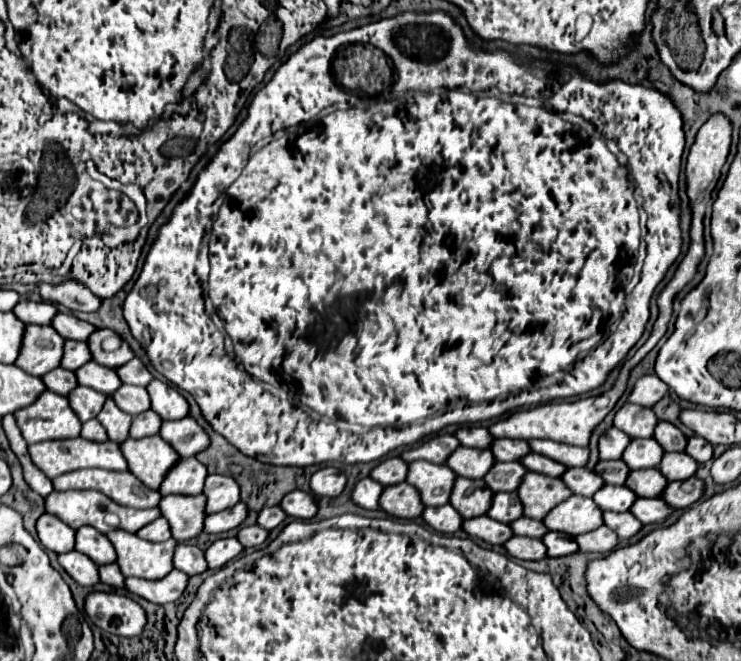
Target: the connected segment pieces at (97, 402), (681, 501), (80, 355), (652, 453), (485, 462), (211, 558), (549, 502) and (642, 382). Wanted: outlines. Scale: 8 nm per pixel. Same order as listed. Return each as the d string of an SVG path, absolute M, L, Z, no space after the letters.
M78 385L74 389L74 393L68 395L68 401L70 401L70 407L74 409L74 413L78 415L78 419L82 423L86 423L86 421L94 419L100 413L100 409L102 409L102 405L106 401L106 395L94 391L90 387Z
M690 477L686 481L670 481L664 487L660 499L664 499L674 509L686 509L702 497L702 489L704 483L698 477Z
M68 339L64 343L64 357L62 357L60 367L76 371L78 367L82 367L84 363L88 363L90 359L92 359L92 355L90 355L86 343L78 343L78 341L70 341Z
M632 439L622 455L626 463L644 463L644 465L628 465L630 469L648 469L656 467L664 455L664 449L658 445L656 439Z
M458 447L448 459L446 465L460 477L482 479L488 469L494 465L494 455L490 449L470 449Z
M226 537L226 539L218 539L214 541L206 551L204 557L208 561L208 569L222 569L224 565L228 565L232 559L236 559L242 553L242 545L236 537Z
M530 471L524 475L518 487L518 497L524 505L524 515L532 519L544 519L544 515L550 509L554 509L570 495L572 491L562 483L562 479L554 479Z
M644 375L636 381L634 389L628 395L628 403L636 403L640 407L652 407L668 393L668 385L658 379L658 375Z

